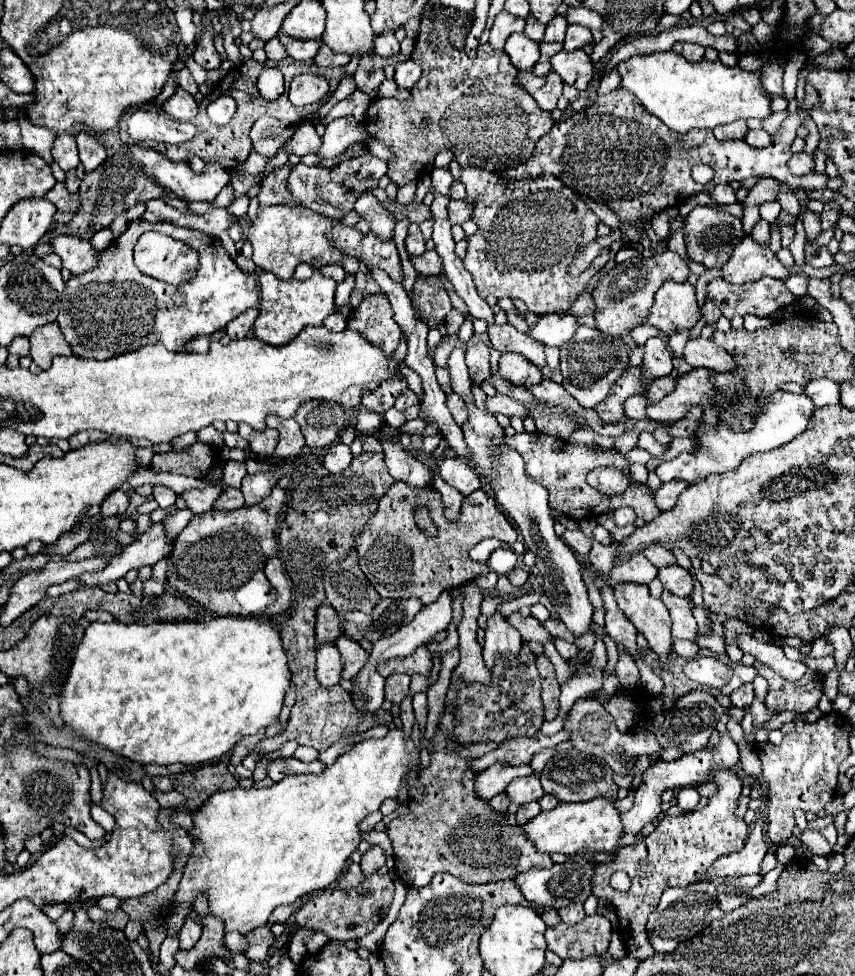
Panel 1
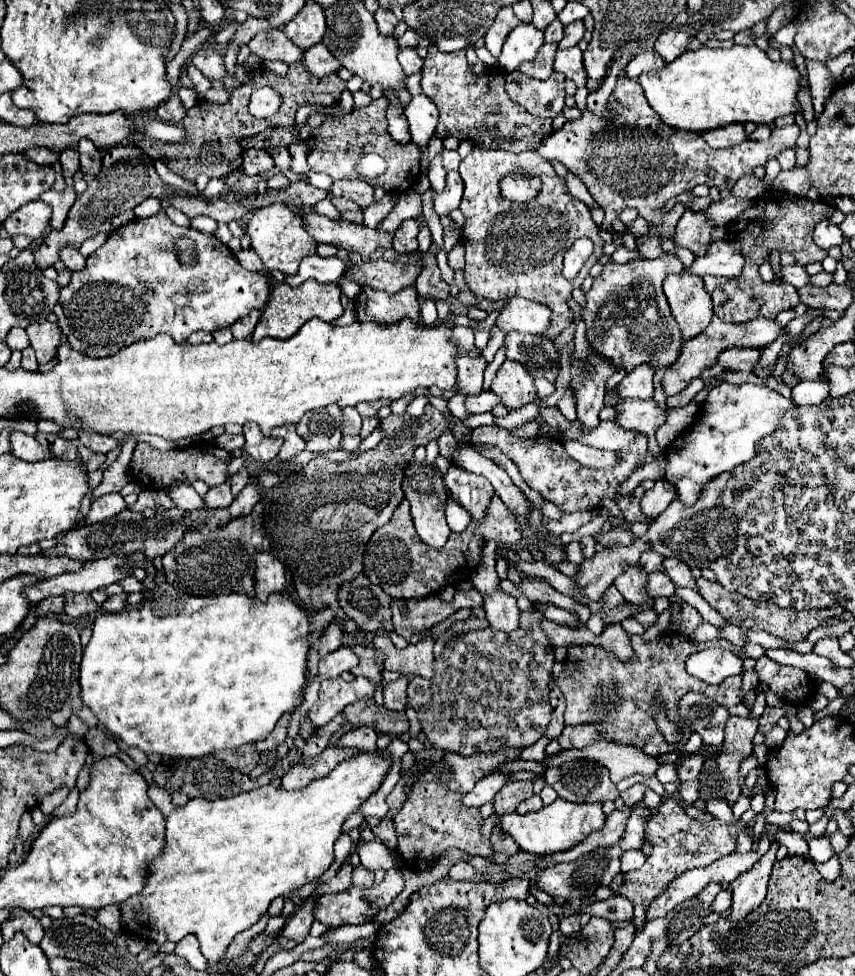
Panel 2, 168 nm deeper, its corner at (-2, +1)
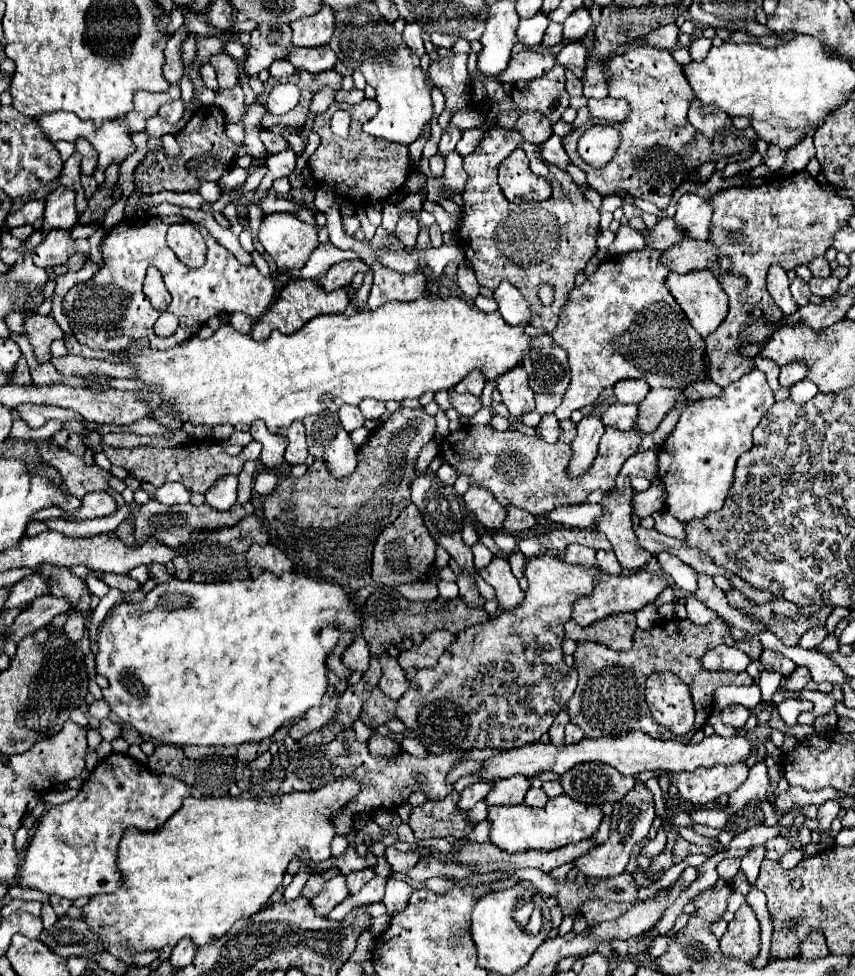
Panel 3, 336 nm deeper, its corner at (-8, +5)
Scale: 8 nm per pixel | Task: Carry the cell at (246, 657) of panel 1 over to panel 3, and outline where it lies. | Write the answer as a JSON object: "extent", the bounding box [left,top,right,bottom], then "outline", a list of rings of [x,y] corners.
{"extent":[96,572,362,746],"outline":[[[262,572],[256,580],[232,580],[218,584],[196,584],[172,580],[168,584],[158,584],[152,592],[146,594],[142,602],[122,602],[114,606],[108,618],[102,622],[98,632],[98,654],[96,654],[96,672],[108,680],[108,688],[102,690],[104,698],[110,702],[114,714],[118,714],[124,722],[132,724],[140,734],[146,734],[158,742],[184,746],[240,746],[244,742],[260,742],[270,738],[280,726],[288,726],[294,718],[302,716],[308,708],[320,706],[322,696],[328,690],[328,674],[326,674],[326,656],[336,646],[338,638],[344,632],[354,632],[360,628],[362,614],[352,602],[352,598],[344,592],[342,586],[326,580],[312,578],[308,574],[286,572],[276,576],[272,572]]]}

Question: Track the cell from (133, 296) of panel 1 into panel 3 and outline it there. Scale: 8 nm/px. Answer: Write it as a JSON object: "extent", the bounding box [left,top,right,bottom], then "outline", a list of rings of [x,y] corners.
{"extent":[62,218,276,352],"outline":[[[154,218],[152,222],[138,224],[122,222],[106,234],[100,246],[104,266],[88,282],[72,286],[62,300],[62,308],[70,322],[72,334],[80,344],[96,350],[122,352],[138,338],[146,340],[148,344],[152,342],[152,326],[160,312],[150,306],[150,300],[142,292],[142,282],[148,266],[154,266],[164,274],[164,284],[172,294],[168,312],[180,318],[176,334],[170,336],[172,346],[196,336],[210,316],[244,312],[250,318],[260,318],[266,312],[276,294],[272,278],[262,276],[256,266],[240,264],[234,254],[220,246],[214,236],[200,226],[198,230],[206,242],[206,262],[200,268],[190,270],[168,248],[166,230],[168,224],[162,222],[162,218]]]}

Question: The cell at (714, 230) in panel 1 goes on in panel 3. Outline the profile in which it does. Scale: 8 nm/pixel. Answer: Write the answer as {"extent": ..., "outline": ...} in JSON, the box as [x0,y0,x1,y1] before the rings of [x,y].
{"extent":[644,218,684,252],"outline":[[[672,218],[658,220],[658,224],[654,228],[650,228],[650,230],[646,230],[646,232],[644,232],[646,242],[652,242],[652,248],[660,250],[660,252],[668,250],[668,246],[674,246],[684,236],[682,230],[676,230],[676,224],[674,224]]]}

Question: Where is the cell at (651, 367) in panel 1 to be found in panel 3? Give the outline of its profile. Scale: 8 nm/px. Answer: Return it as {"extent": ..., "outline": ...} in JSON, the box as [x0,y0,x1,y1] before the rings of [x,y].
{"extent":[614,380,650,404],"outline":[[[620,380],[614,384],[614,396],[620,404],[638,404],[646,398],[650,386],[640,380]]]}

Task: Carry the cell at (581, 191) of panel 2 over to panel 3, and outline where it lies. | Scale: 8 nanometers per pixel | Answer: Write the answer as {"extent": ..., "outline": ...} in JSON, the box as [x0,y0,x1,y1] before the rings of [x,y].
{"extent":[540,134,570,170],"outline":[[[552,134],[546,142],[542,142],[540,144],[540,150],[542,150],[542,158],[546,162],[556,164],[562,170],[566,170],[566,166],[570,164],[570,158],[568,158],[568,154],[562,148],[562,138],[556,136],[556,134]]]}

